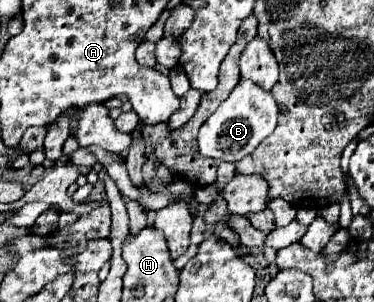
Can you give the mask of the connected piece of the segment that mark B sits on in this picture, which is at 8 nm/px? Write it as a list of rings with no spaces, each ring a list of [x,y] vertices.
[[[240,81],[230,93],[230,97],[224,103],[220,103],[216,113],[210,115],[200,127],[198,151],[204,157],[236,163],[248,153],[252,153],[262,143],[262,139],[266,139],[274,131],[278,113],[278,105],[268,91],[260,89],[252,81]]]

